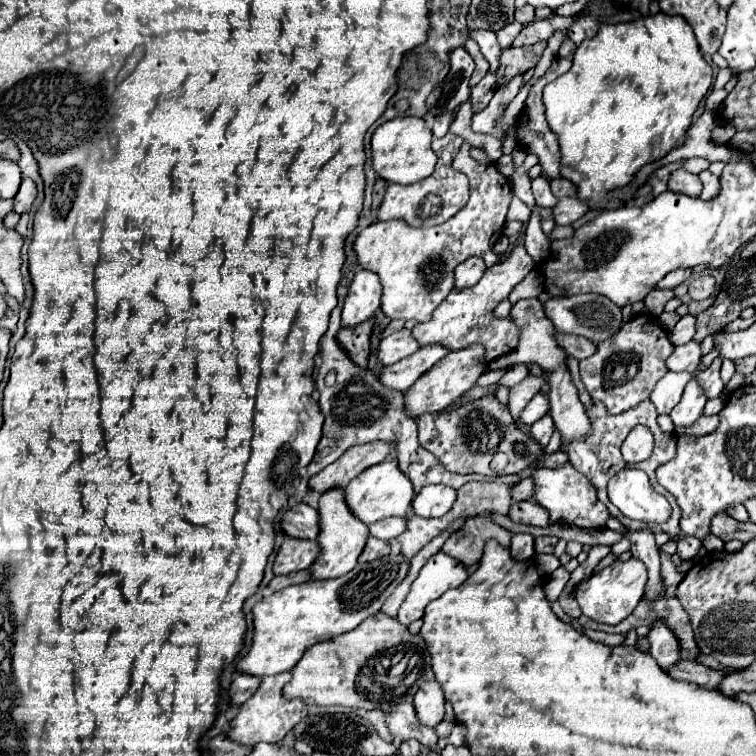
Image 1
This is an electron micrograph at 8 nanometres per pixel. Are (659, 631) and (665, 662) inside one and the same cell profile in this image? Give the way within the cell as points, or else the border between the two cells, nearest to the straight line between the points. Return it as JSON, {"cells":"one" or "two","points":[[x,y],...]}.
{"cells":"one","points":[[665,654]]}

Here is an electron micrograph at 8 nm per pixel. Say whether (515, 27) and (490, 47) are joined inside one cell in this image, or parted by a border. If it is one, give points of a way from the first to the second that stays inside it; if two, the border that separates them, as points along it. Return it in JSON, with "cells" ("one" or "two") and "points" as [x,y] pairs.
{"cells":"two","points":[[495,33],[500,46],[502,46],[502,48],[504,49]]}

